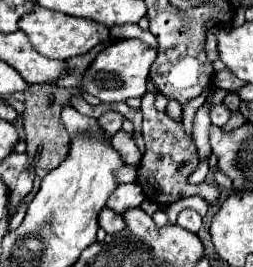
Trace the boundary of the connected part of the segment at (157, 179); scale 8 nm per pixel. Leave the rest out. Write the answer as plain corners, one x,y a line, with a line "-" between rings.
145,93
143,95
143,103
141,103
141,111
143,111
143,139
145,139
145,155
141,157
141,163
137,167
137,185
143,189
145,197
157,205
171,205
183,197
191,197
191,195
199,195
205,199
207,205
215,203
219,199
219,187
217,185
191,185
187,181
187,177
193,173
193,169
199,163
199,153
197,147
193,143
191,137
187,137
187,133
183,131
183,125
179,125
177,121
173,121
169,115
159,113
153,105
155,95
153,93

